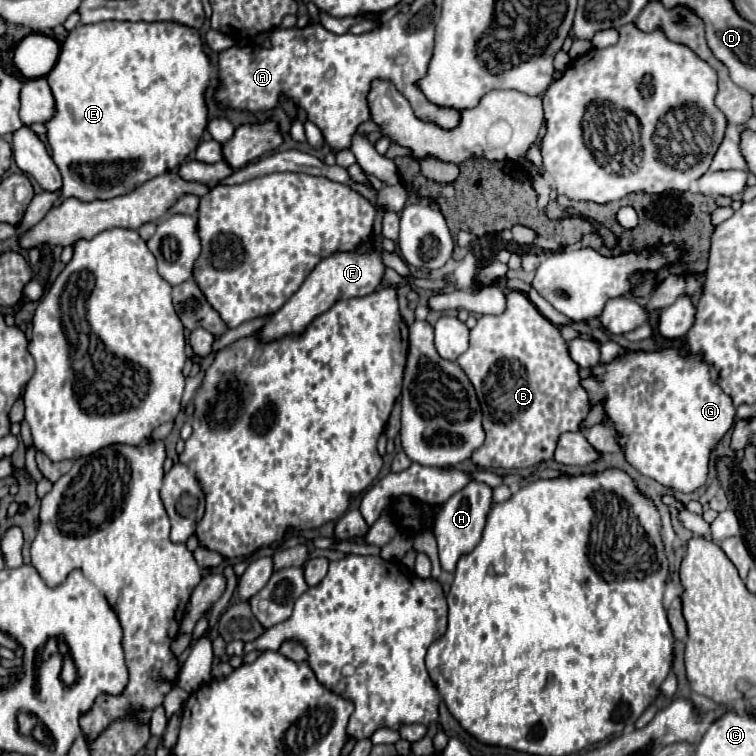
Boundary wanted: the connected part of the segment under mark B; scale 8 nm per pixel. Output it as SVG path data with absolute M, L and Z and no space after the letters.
M510 291L506 295L506 309L500 315L482 315L476 323L474 329L470 329L470 347L464 355L458 357L458 365L464 369L464 373L468 375L468 379L472 381L476 393L478 393L478 401L482 401L482 413L484 413L484 429L486 429L486 441L482 445L482 449L474 451L472 463L480 469L506 469L506 471L514 471L514 469L526 469L526 467L534 467L536 463L544 461L544 459L552 459L554 449L556 449L556 441L562 433L566 431L578 431L580 421L588 415L590 407L586 401L586 393L580 387L580 377L578 377L578 365L570 359L568 349L566 349L566 341L560 337L560 331L530 303L530 299L520 293L520 291Z

